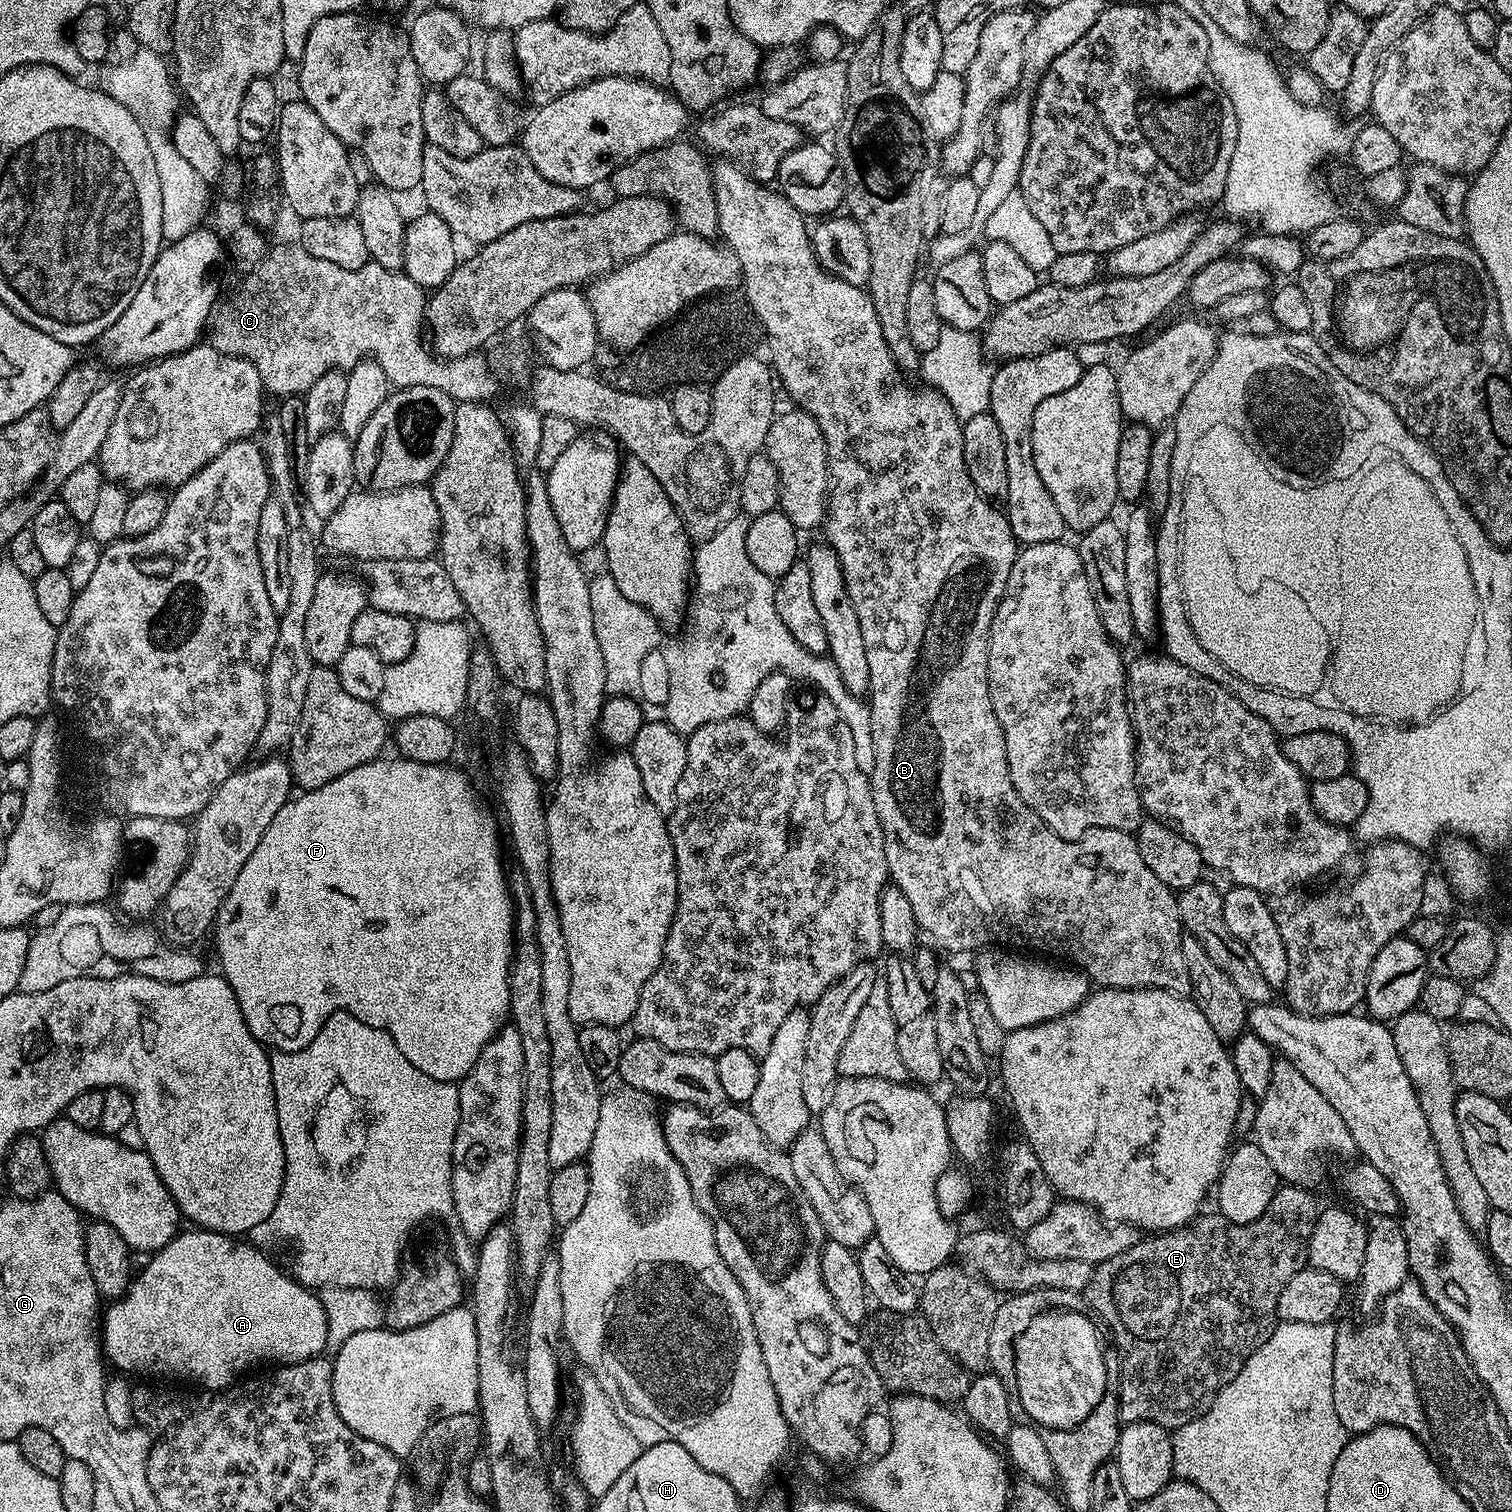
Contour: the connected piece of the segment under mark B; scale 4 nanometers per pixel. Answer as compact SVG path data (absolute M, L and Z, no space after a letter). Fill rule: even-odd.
M717 159L711 165L711 170L718 206L718 232L721 237L724 235L723 243L732 249L740 263L742 295L760 319L766 344L768 340L772 347L771 367L779 383L780 380L784 383L789 398L796 403L793 405L816 419L826 442L830 491L822 525L823 539L834 550L834 554L838 554L838 562L846 578L846 590L850 594L854 614L858 614L858 626L862 626L866 666L870 666L866 703L870 710L870 730L874 740L874 770L870 773L872 797L884 835L888 875L891 883L900 888L906 898L910 898L917 929L923 935L925 932L937 949L945 948L948 952L975 953L985 946L995 945L992 943L997 940L1000 943L997 945L1011 946L1016 950L1031 950L1036 954L1049 952L1052 955L1049 957L1083 972L1093 985L1101 988L1157 988L1176 996L1188 996L1192 983L1190 970L1186 970L1186 961L1182 959L1182 925L1177 893L1158 882L1150 866L1142 862L1135 835L1122 830L1091 828L1082 834L1082 838L1063 840L1054 834L1054 830L1050 830L1050 826L1046 826L1046 822L1042 822L1042 818L1038 818L1038 814L1034 814L1034 810L1030 810L1030 806L1026 806L1026 802L1022 802L1022 798L1018 798L1018 790L1014 790L1014 782L1010 782L1006 742L998 714L994 714L994 706L990 702L988 639L994 614L1008 590L1018 542L1010 530L1007 515L1001 509L999 512L996 509L999 507L983 496L974 482L970 482L970 474L966 474L966 462L962 454L964 426L961 419L951 408L951 402L940 392L929 386L911 388L904 381L907 380L905 373L900 371L896 359L892 357L890 346L886 346L886 338L882 338L882 326L878 323L874 302L867 291L850 282L842 282L820 266L812 249L809 225L804 225L805 217L786 199L783 192L752 179L744 169L730 160Z

